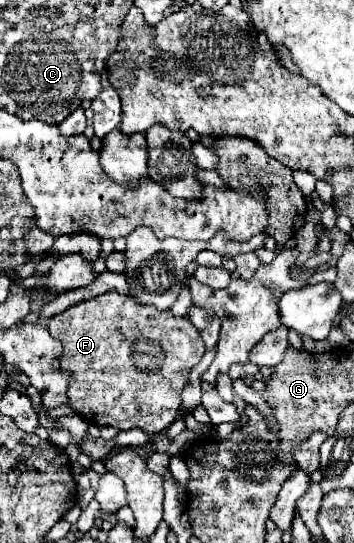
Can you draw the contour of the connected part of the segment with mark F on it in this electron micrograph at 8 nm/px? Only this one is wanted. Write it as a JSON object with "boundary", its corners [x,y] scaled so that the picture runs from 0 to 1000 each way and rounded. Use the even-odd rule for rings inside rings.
{"boundary":[[[331,536],[144,584],[138,613],[178,632],[178,680],[206,687],[195,735],[218,761],[257,783],[314,783],[336,794],[387,786],[415,801],[466,794],[500,772],[528,691],[579,650],[540,591],[393,562]]]}

